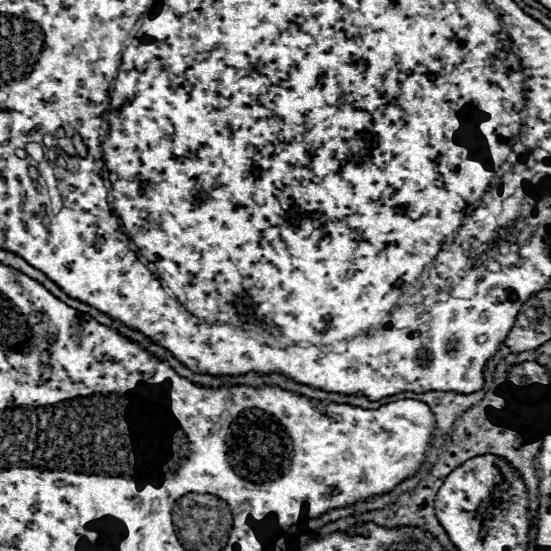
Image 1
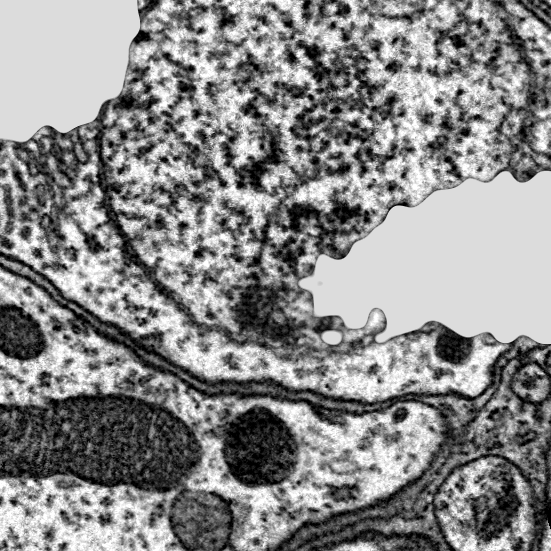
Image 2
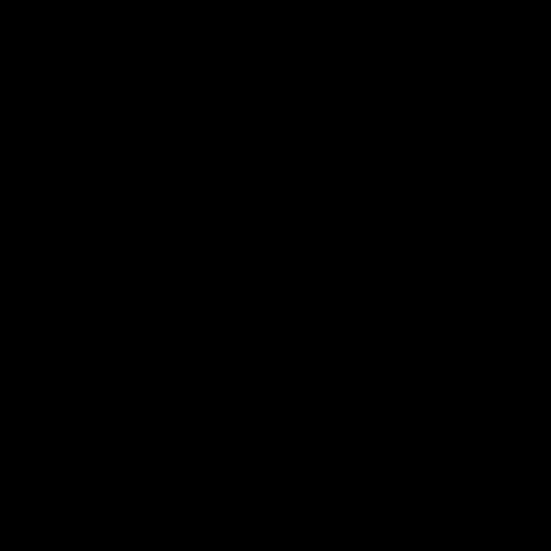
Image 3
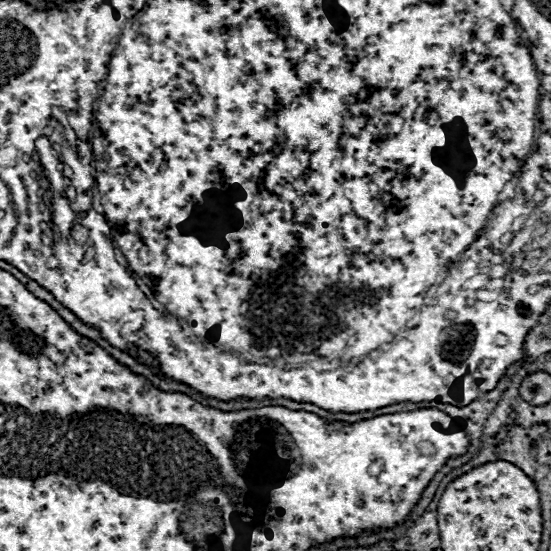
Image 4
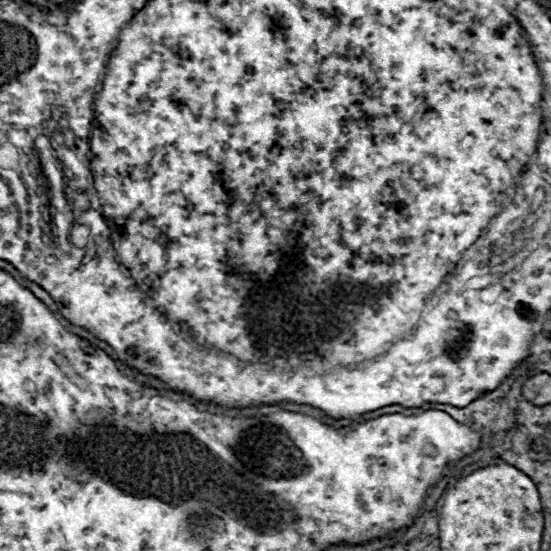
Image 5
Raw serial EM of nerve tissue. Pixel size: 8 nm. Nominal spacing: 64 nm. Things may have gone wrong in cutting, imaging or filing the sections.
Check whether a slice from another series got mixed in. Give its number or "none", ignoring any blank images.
none

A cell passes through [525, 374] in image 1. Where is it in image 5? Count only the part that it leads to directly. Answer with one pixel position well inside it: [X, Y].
[542, 390]

